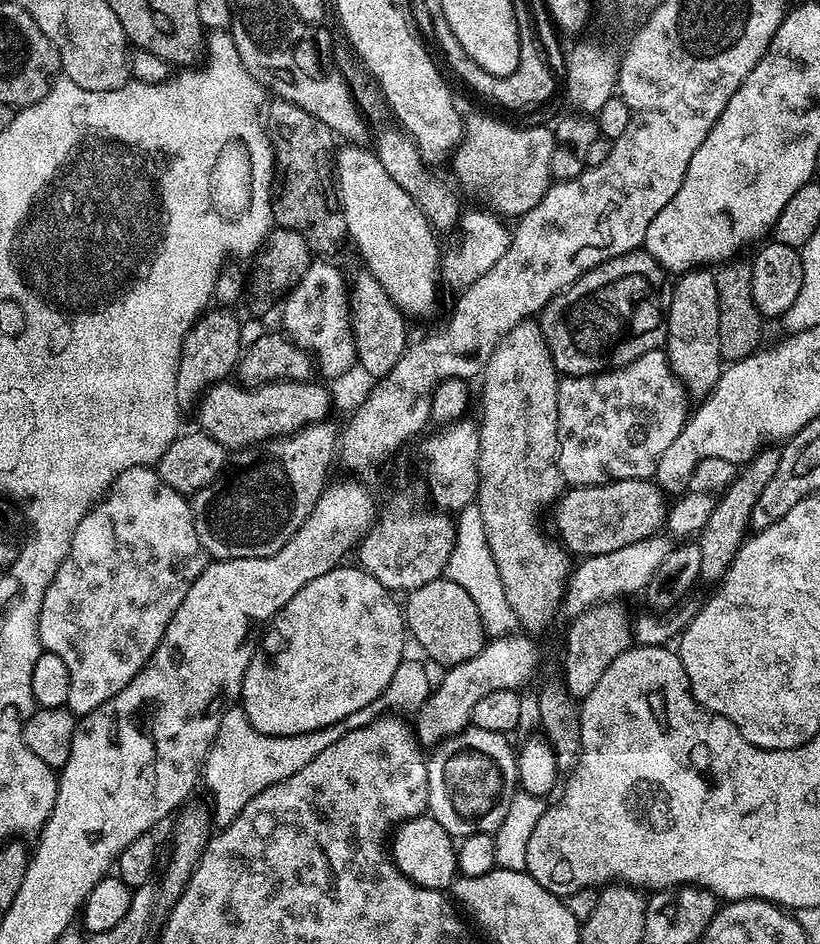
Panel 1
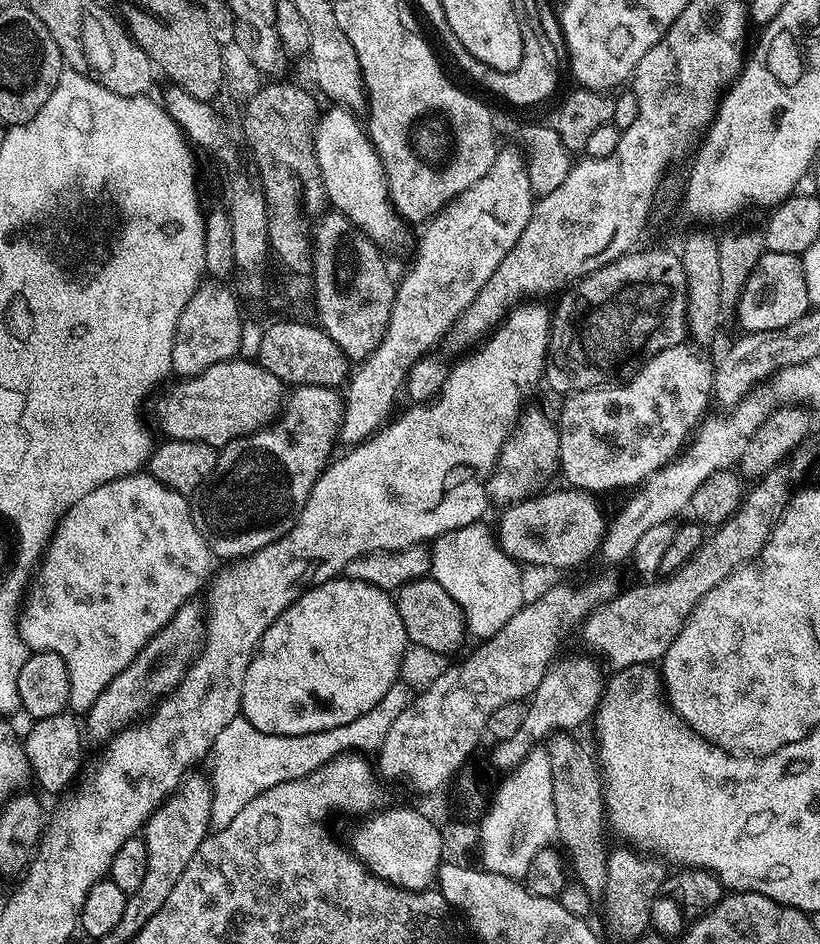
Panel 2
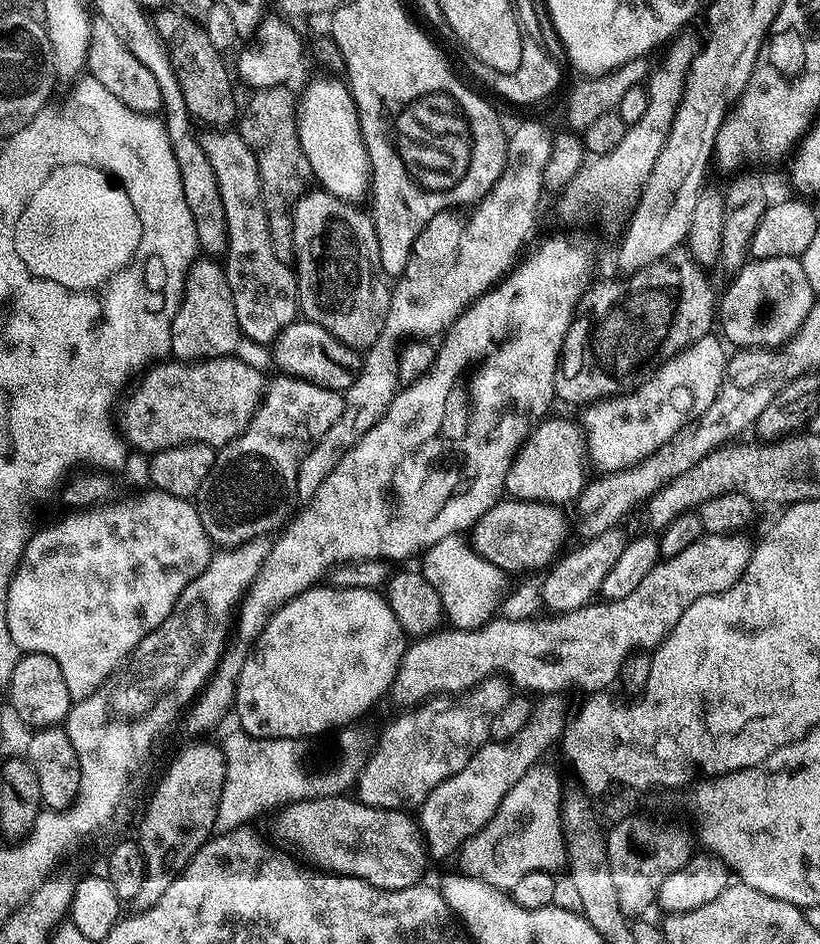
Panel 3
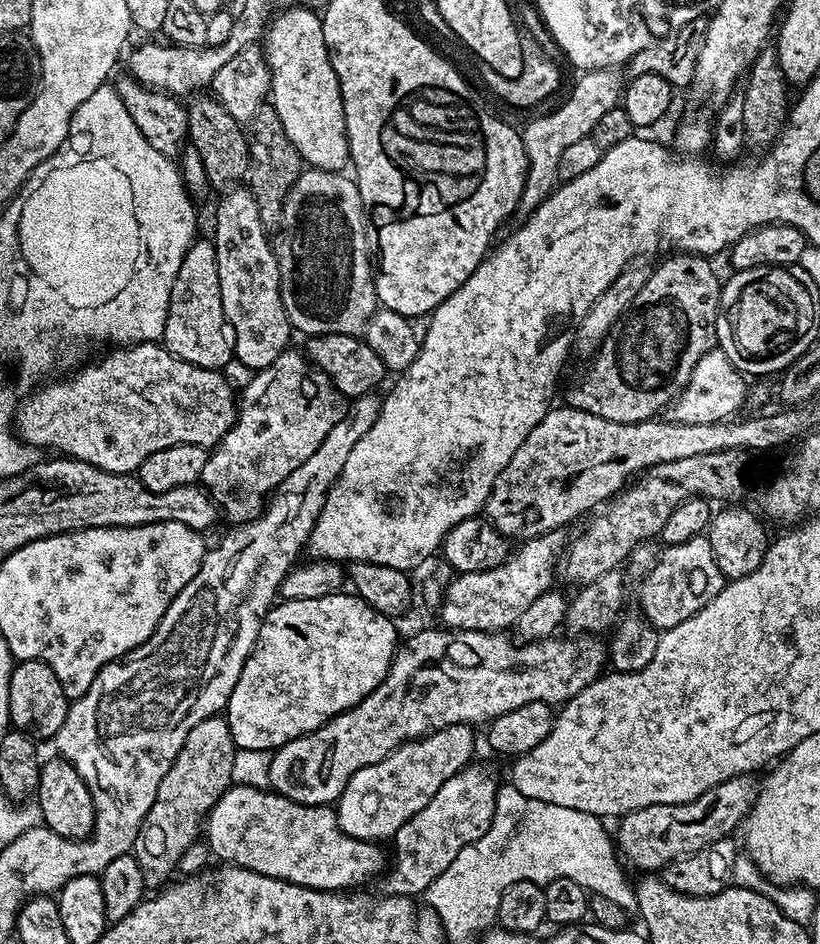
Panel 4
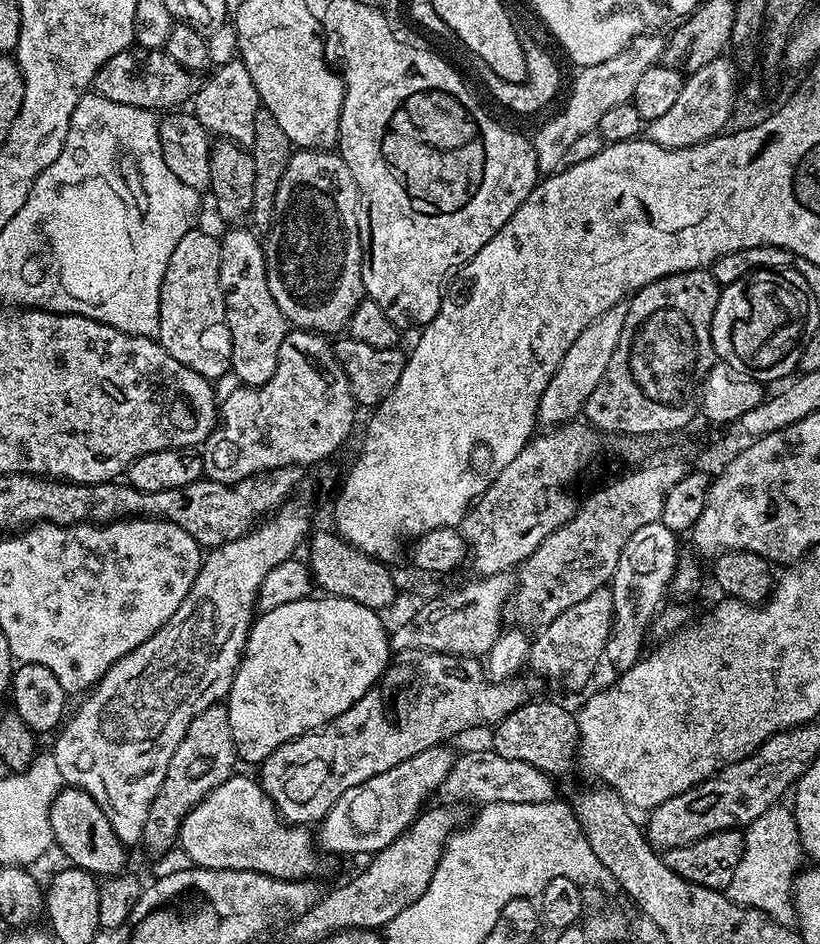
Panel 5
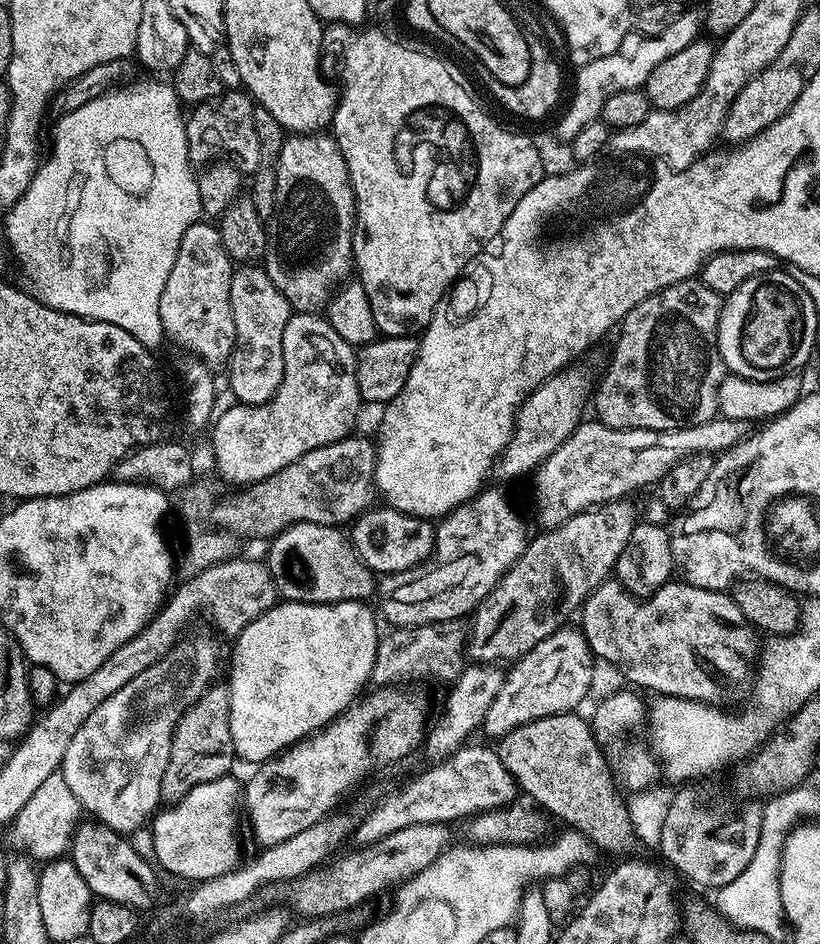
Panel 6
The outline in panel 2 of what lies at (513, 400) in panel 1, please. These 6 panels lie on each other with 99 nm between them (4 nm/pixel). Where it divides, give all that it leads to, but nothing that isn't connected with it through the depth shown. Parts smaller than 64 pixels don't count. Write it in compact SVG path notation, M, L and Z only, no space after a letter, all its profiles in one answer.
M529 407L520 413L512 433L500 451L496 471L488 480L488 499L493 505L507 506L545 491L548 479L558 472L560 463L560 430L544 412Z

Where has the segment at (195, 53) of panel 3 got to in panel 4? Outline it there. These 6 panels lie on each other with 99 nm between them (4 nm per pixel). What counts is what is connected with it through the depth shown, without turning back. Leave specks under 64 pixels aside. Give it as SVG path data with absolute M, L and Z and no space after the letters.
M204 94L193 95L187 105L187 139L191 147L196 148L201 155L209 185L213 189L227 190L239 185L248 175L248 137L241 121L230 118L230 114L226 114L226 106L219 104L215 96L200 95Z

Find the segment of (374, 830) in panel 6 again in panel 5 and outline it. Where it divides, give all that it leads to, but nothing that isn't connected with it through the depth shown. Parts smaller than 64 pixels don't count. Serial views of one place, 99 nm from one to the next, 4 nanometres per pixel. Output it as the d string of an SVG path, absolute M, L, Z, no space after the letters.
M485 750L485 752L468 752L463 756L463 754L457 755L456 761L454 762L454 766L450 770L450 774L448 777L443 780L438 789L439 795L444 795L443 798L448 802L465 802L464 800L473 800L476 803L476 806L483 806L485 804L493 804L494 802L522 802L523 804L547 804L550 800L557 799L558 792L556 792L556 788L554 785L553 777L549 775L547 772L543 772L542 770L538 770L534 766L530 766L526 762L518 762L514 758L502 758L496 752L491 750Z

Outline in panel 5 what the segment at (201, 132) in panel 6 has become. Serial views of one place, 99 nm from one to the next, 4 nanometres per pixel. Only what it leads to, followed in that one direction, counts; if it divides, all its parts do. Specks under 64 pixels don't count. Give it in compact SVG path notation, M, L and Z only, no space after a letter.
M239 58L219 65L215 71L205 84L203 81L199 85L194 97L195 116L213 137L232 140L242 148L251 149L256 129L254 118L262 107L254 78L250 78L250 70L246 70L243 60Z

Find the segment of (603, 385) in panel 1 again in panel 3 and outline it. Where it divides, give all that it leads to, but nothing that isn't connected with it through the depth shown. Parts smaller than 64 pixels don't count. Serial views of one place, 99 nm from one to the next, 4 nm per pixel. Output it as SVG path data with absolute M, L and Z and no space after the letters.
M719 335L703 336L671 360L663 361L632 392L597 401L583 409L582 426L590 441L590 456L600 466L601 473L633 468L639 460L654 454L662 442L700 419L720 393L728 373L730 356L723 347Z

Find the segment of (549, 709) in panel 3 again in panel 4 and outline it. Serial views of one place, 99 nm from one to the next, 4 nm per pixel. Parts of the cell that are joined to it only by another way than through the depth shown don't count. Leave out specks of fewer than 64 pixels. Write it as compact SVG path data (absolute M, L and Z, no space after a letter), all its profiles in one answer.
M469 766L454 774L410 822L406 822L397 831L394 837L392 852L390 848L390 867L383 873L383 895L411 896L420 898L427 893L429 886L486 830L490 830L490 822L494 818L496 809L496 793L498 783L484 768Z

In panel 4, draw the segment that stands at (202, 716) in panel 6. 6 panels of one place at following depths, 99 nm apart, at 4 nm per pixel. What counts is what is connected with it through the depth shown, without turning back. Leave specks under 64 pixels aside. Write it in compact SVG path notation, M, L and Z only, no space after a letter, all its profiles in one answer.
M223 715L198 722L198 726L186 734L186 742L182 742L174 766L166 770L166 778L162 778L158 794L154 794L154 806L146 810L138 838L134 838L131 855L135 856L138 866L142 866L145 889L156 890L167 885L173 879L172 871L179 866L180 859L191 850L196 839L201 839L202 825L210 810L233 783L231 766L236 752L236 743L232 741L230 726Z

